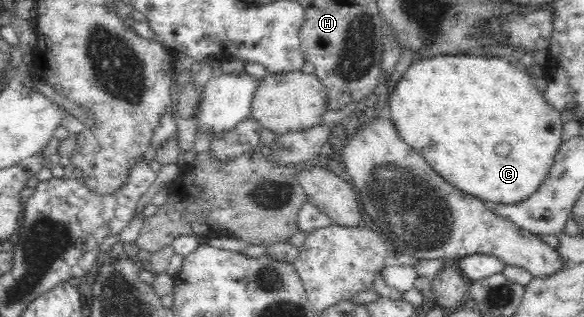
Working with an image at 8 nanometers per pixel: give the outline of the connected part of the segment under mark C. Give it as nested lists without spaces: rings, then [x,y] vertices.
[[[497,51],[481,56],[439,55],[411,63],[390,93],[388,103],[401,139],[421,153],[445,181],[491,206],[511,205],[535,193],[562,144],[563,118],[558,109],[549,105],[536,83],[524,66],[500,57]]]

